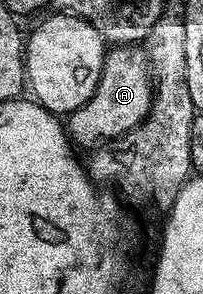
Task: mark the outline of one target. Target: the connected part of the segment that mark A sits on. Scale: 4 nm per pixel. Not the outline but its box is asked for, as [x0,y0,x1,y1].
[65,45,151,148]

